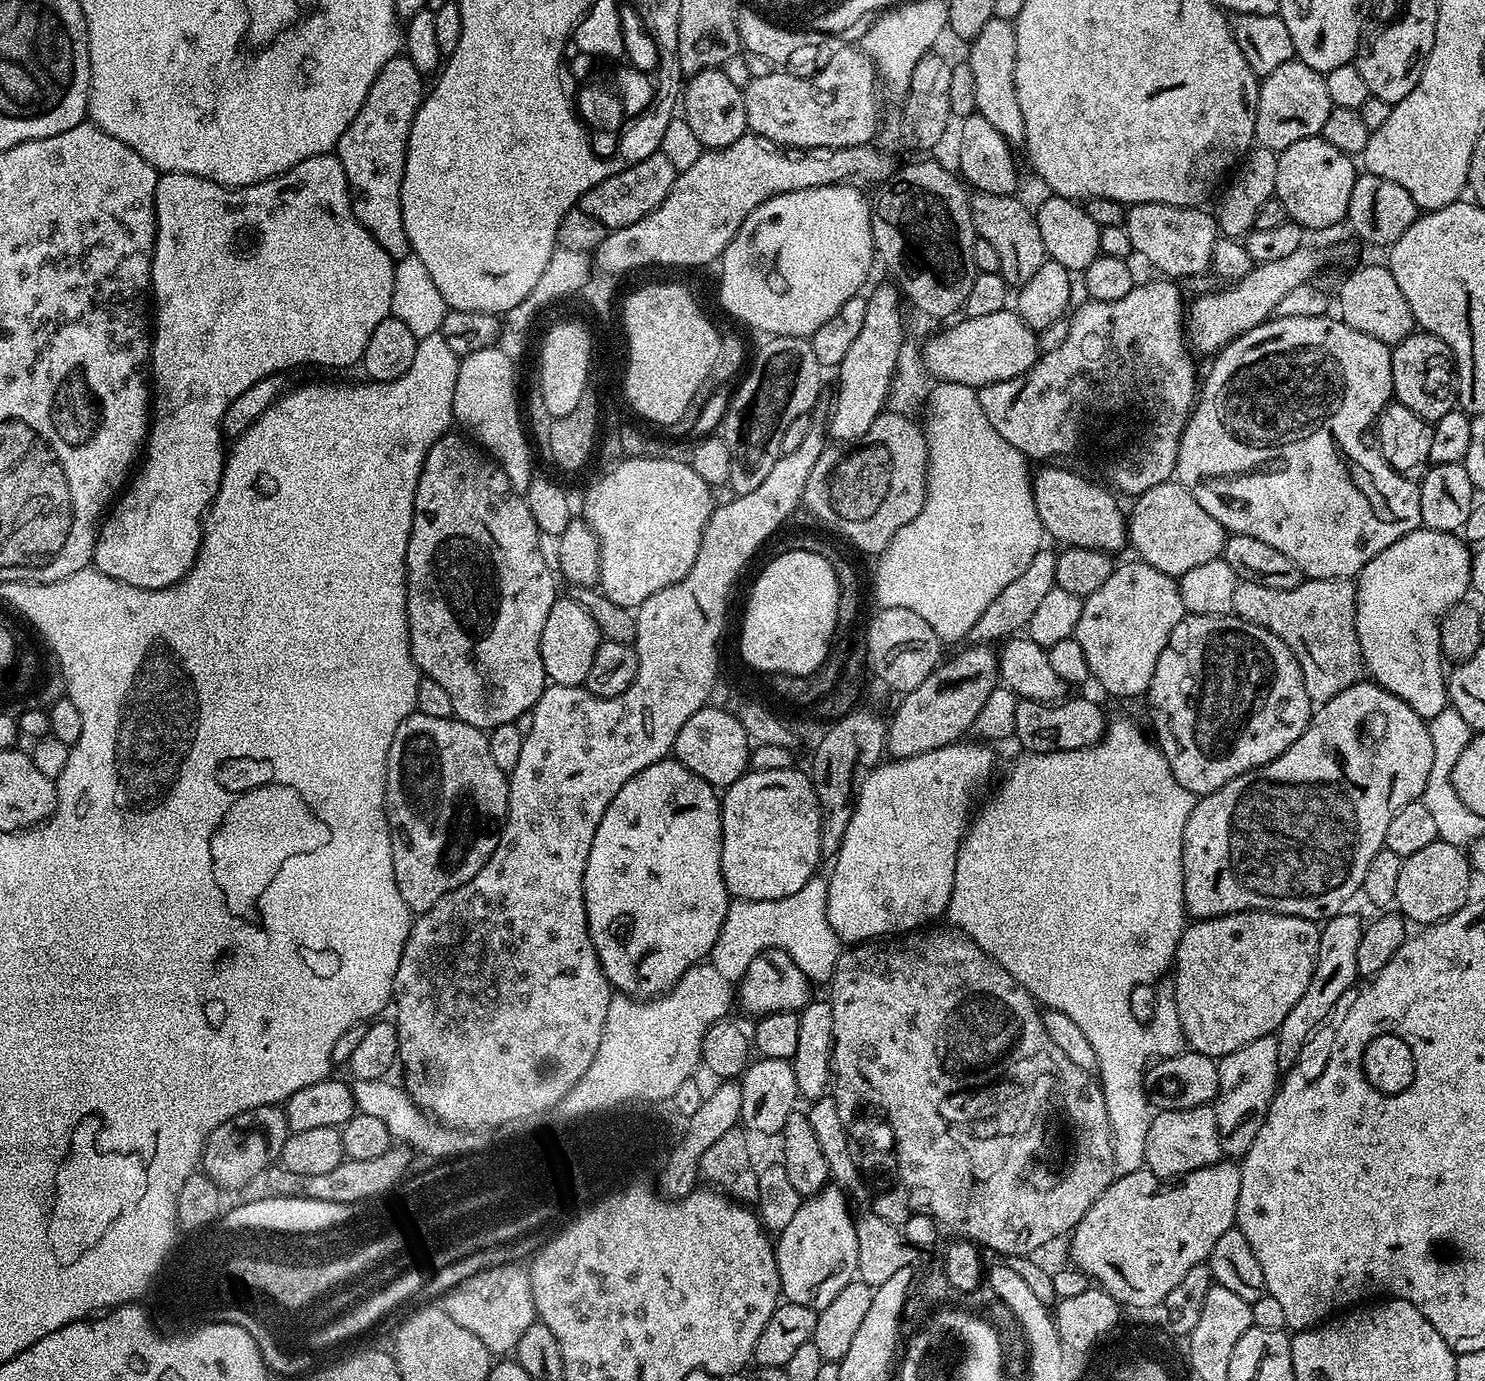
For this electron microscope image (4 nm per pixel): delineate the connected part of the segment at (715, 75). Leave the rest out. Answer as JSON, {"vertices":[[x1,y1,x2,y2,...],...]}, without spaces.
{"vertices":[[707,68,696,73,687,81,682,92,682,117,690,124,690,129,694,130,694,135,697,136,698,142,701,143,704,150,730,146,734,142,738,142,738,138,742,138,748,132,744,93,742,89,730,82,730,79,720,68]]}

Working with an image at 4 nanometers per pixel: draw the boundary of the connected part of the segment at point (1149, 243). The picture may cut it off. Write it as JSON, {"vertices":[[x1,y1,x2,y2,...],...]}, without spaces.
{"vertices":[[1146,202,1145,204,1133,204,1125,211,1124,229,1126,234,1130,234,1130,246,1133,253,1138,257,1145,256,1154,267,1157,273,1168,278,1179,278,1190,274,1202,274,1209,271,1212,266,1212,255,1214,246,1218,239,1218,229,1216,227,1216,217,1211,211,1203,212,1203,207,1179,208,1170,206,1162,202]]}

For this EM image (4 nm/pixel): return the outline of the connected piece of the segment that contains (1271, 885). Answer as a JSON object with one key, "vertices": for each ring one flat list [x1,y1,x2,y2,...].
{"vertices":[[1357,682,1342,694,1330,698,1330,702,1319,705,1313,711,1312,721,1308,728,1278,758,1261,768,1250,770,1214,790,1208,796,1197,799,1194,810,1186,822,1184,831,1184,849,1182,850,1182,866,1184,867,1184,907,1189,917,1198,920,1209,920,1215,916,1225,916,1231,912,1277,912,1287,916,1301,916,1313,922,1323,922,1332,916,1339,916,1349,907,1348,899,1359,893,1364,886,1366,866,1370,866,1374,854,1384,847,1386,826,1390,826,1390,818,1402,806,1421,799,1426,790,1426,778,1430,775,1430,766,1434,763,1434,742,1428,733,1428,725,1402,698,1390,694,1375,682]]}

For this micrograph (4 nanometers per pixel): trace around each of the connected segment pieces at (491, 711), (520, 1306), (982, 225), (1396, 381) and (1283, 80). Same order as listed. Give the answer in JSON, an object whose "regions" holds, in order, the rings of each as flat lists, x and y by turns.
{"regions":[[[445,434,426,454,422,474,414,494,414,518,406,550,406,570,408,571,408,641,412,651,412,660,424,676,434,678,446,690,454,706,452,716,481,730,491,730,498,726,514,724,520,714,532,710,546,687,546,677,542,666,540,643,542,630,546,626,546,617,550,615,550,606,558,598,556,580,550,560,544,557,540,549,542,533,530,514,528,501,521,493,510,486,510,478,502,471,495,460,489,458,475,443,469,442,463,435]],[[519,1263,482,1269,480,1273,466,1278,465,1281,449,1289,443,1295,442,1307,446,1314,450,1314,450,1318,454,1318,454,1322,458,1322,458,1326,470,1330,470,1334,474,1334,474,1338,478,1338,482,1342,482,1346,486,1346,489,1353,492,1354,497,1354,496,1352,511,1353,516,1347,518,1338,522,1338,522,1334,526,1334,526,1330,531,1324,537,1323,538,1320,536,1307,532,1301,530,1278]],[[976,192,975,195,971,197,970,203,972,205,972,226,976,230,976,235,981,240,990,242,990,246,994,246,994,251,998,253,998,258,1000,259,1000,270,999,274,1009,286,1019,286,1030,282,1030,278,1034,278,1034,274,1038,271,1038,266,1042,266,1046,259,1046,253,1044,247,1042,246,1042,234,1038,234,1038,222,1036,221,1035,211,1030,207,1027,208,1022,201,1019,200,1019,195,1013,194,1011,196,1003,196,1002,194,986,194,985,192]],[[1413,331,1392,348,1392,390,1399,403,1410,406,1423,420,1435,422,1458,404,1458,377,1452,351,1436,336]],[[1293,58,1282,62,1278,70,1260,80,1260,93,1256,103,1255,138,1255,143,1259,147,1269,148,1279,154,1286,150,1286,146,1302,142,1302,138,1320,135,1332,109,1324,77,1325,73,1315,72,1301,60]]]}

